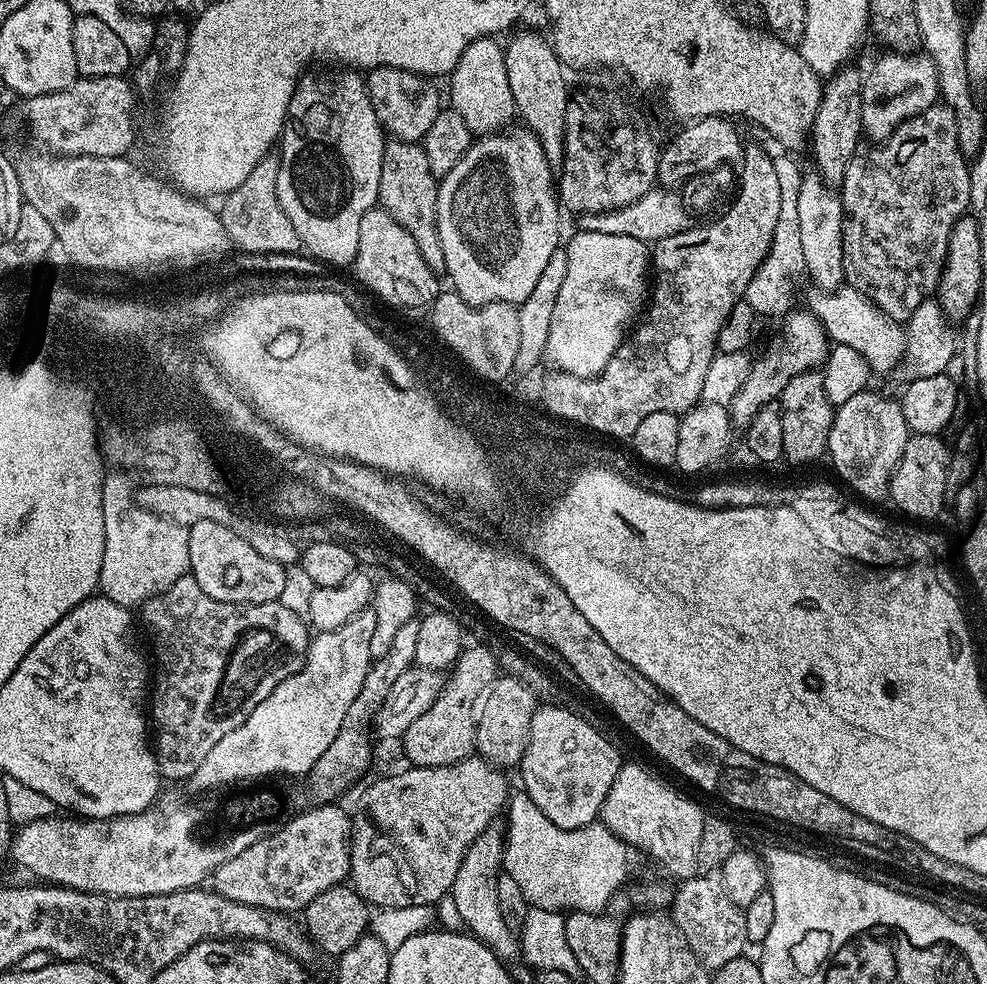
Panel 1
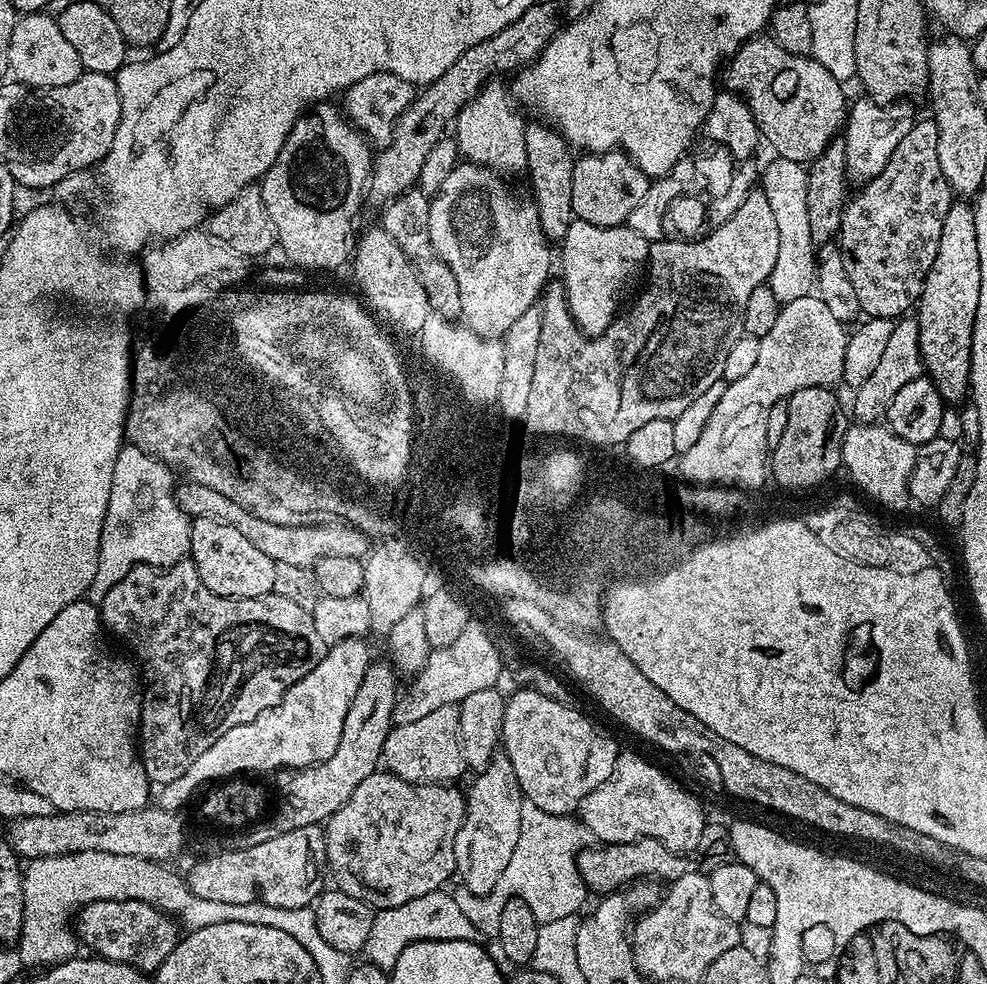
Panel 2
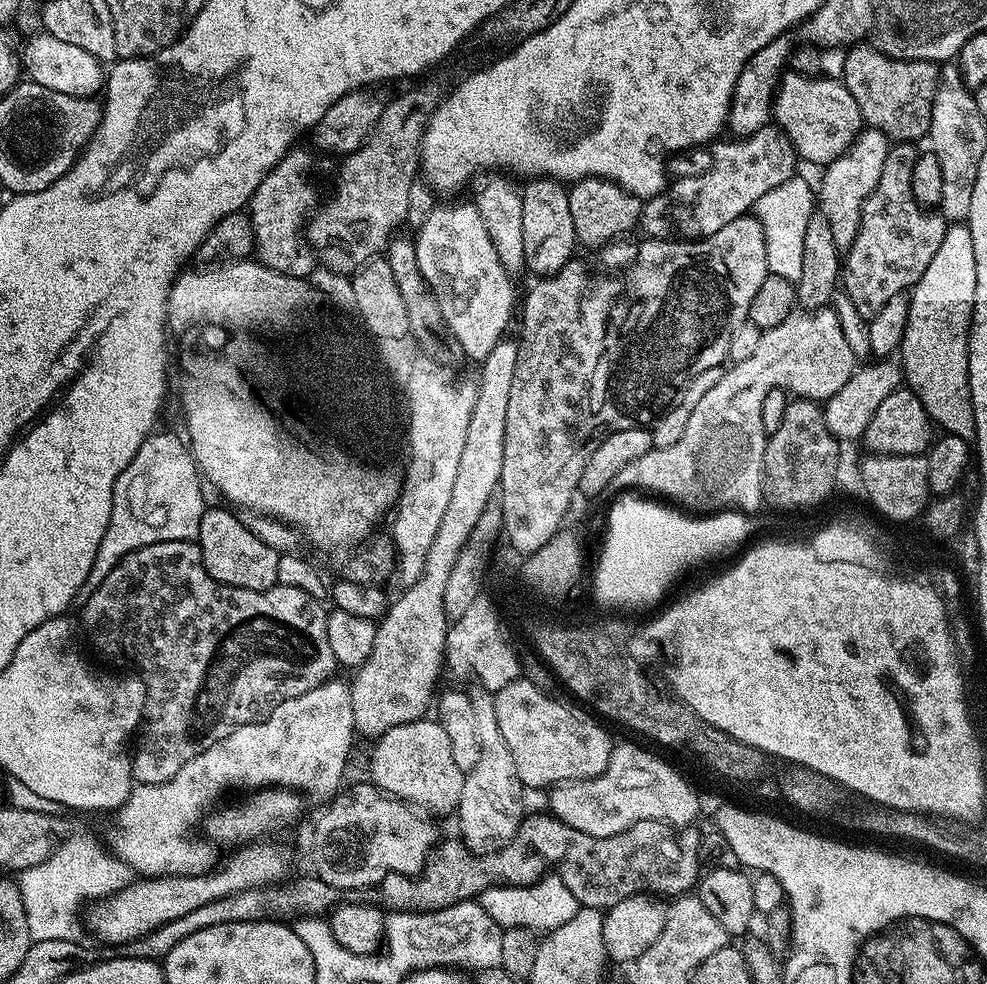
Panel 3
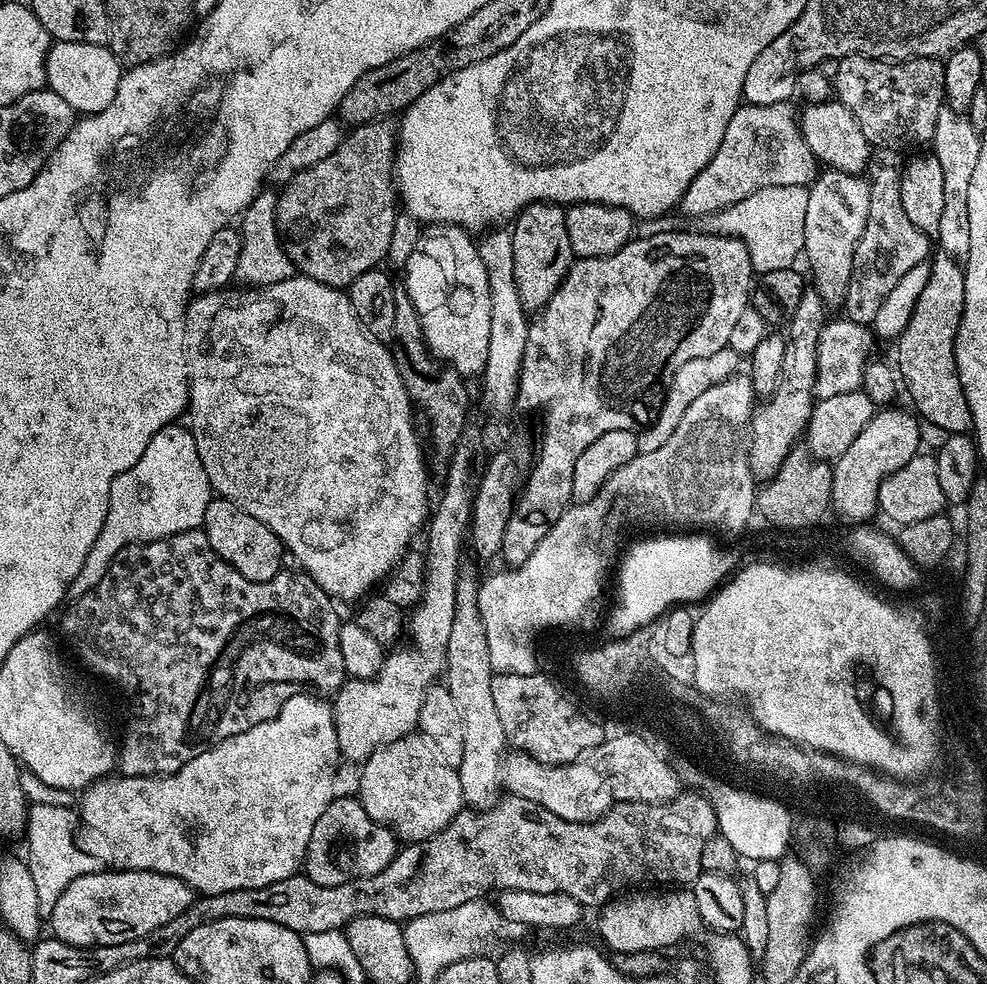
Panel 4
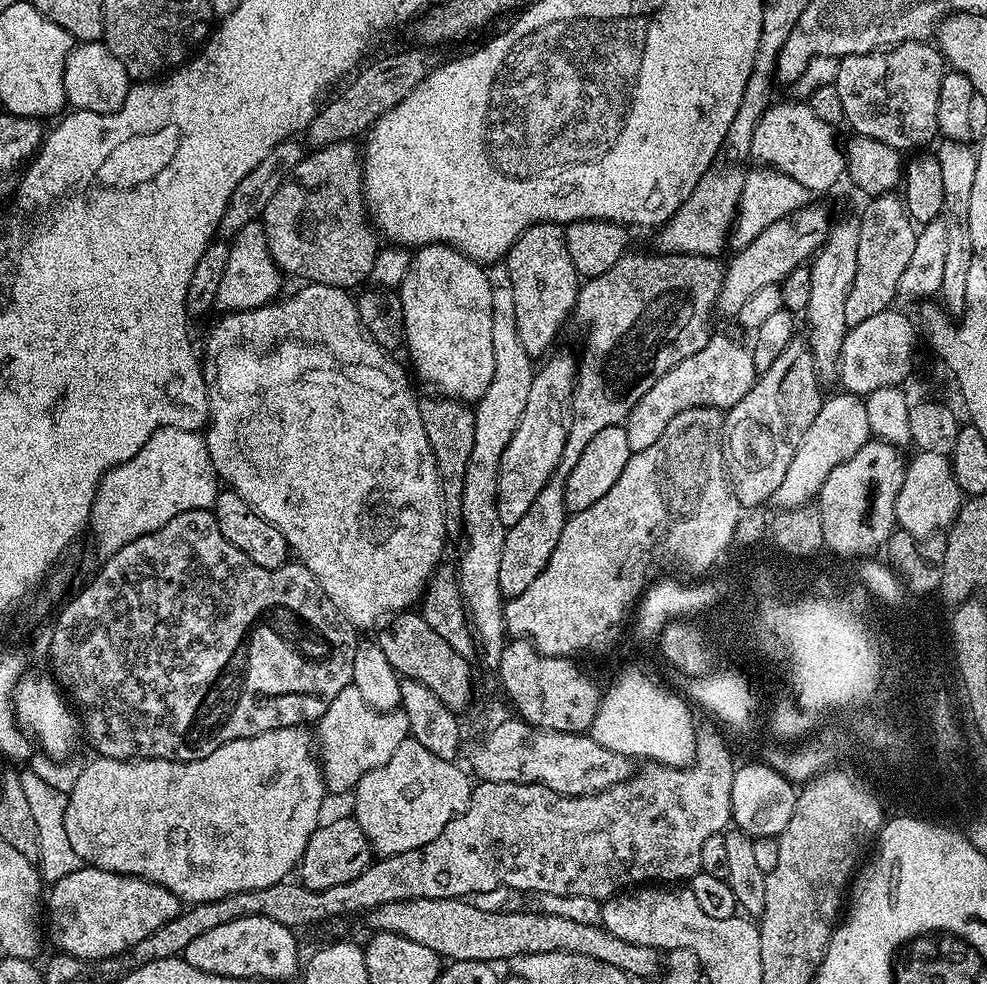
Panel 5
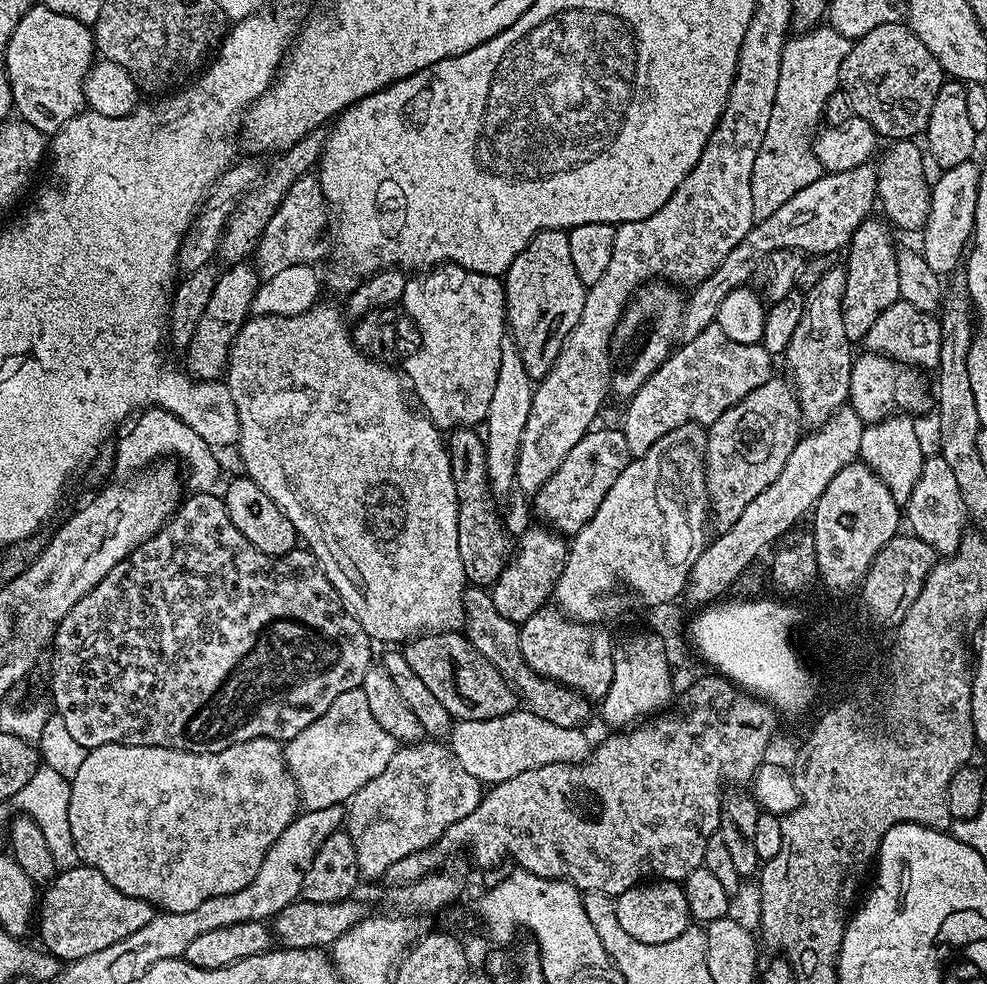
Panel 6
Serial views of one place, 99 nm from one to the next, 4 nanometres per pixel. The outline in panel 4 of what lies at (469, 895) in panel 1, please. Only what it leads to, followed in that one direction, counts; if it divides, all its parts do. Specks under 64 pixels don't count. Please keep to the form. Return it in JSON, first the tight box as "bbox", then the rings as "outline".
{"bbox":[446,566,506,810],"outline":[[[468,566],[461,567],[456,580],[456,605],[454,622],[450,626],[448,643],[448,667],[446,683],[454,702],[458,702],[458,714],[462,714],[462,762],[459,766],[462,794],[465,805],[472,810],[492,808],[502,795],[502,773],[506,755],[506,741],[498,709],[490,691],[493,670],[490,666],[490,646],[486,646],[482,618],[478,610],[478,592],[481,581]]]}

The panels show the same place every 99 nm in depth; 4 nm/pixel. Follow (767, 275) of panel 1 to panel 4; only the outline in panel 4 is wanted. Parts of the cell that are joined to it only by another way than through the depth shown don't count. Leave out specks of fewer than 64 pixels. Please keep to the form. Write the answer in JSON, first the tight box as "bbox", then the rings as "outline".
{"bbox":[694,185,808,273],"outline":[[[802,185],[766,186],[729,208],[697,219],[694,228],[711,236],[737,236],[748,248],[753,273],[790,268],[804,251],[807,197],[808,188]]]}

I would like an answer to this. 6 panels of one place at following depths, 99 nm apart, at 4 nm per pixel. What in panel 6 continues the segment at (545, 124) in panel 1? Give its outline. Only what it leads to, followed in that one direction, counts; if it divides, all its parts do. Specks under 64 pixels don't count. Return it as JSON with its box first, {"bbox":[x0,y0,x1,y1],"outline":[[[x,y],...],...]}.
{"bbox":[502,228,586,382],"outline":[[[555,228],[539,232],[514,258],[502,277],[506,328],[522,354],[522,366],[534,382],[539,382],[558,362],[562,346],[582,318],[586,285],[574,274],[567,231]]]}

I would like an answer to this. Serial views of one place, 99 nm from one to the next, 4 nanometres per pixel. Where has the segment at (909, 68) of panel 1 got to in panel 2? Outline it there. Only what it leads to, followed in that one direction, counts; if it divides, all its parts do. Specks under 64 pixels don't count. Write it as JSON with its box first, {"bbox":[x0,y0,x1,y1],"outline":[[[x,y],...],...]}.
{"bbox":[842,98,914,182],"outline":[[[863,98],[864,100],[851,101],[846,112],[846,123],[842,129],[842,139],[846,146],[846,166],[849,177],[853,181],[867,182],[873,180],[882,170],[886,170],[886,162],[890,162],[890,154],[898,150],[898,142],[906,138],[912,128],[914,115],[904,102],[879,104],[877,100]]]}

